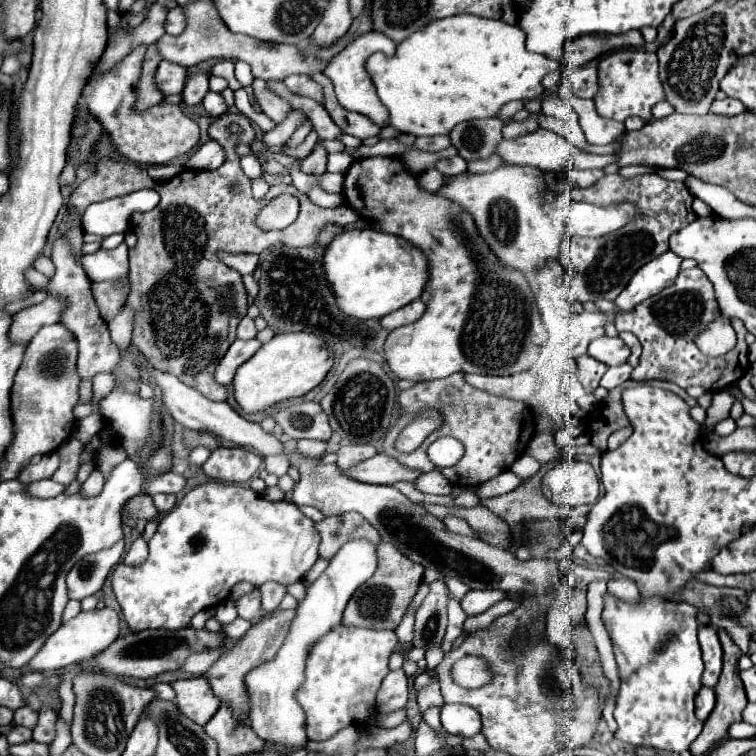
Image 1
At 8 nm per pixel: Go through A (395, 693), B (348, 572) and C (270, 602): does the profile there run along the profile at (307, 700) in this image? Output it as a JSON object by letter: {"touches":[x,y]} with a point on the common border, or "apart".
{"A":{"touches":[379,687]},"B":{"touches":[305,677]},"C":"apart"}

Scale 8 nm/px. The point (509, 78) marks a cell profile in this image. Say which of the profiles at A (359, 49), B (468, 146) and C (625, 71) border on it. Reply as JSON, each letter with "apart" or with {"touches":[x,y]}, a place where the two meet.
{"A":{"touches":[372,80]},"B":{"touches":[471,119]},"C":"apart"}

